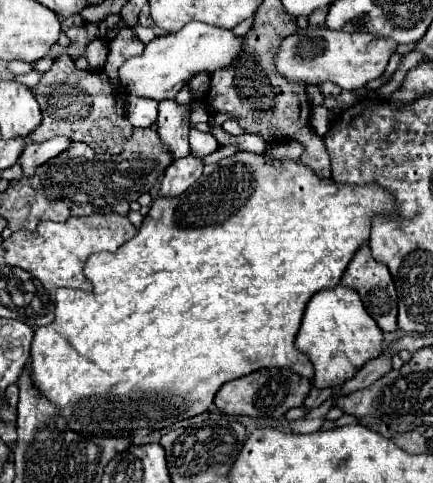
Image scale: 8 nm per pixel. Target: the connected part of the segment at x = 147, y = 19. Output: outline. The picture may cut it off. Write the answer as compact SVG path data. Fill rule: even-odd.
M146 4L145 6L143 6L141 13L139 15L138 22L139 22L139 24L141 24L144 27L149 27L149 28L153 29L157 36L160 36L162 34L161 30L155 25L155 23L153 22L153 20L150 16L149 4Z

